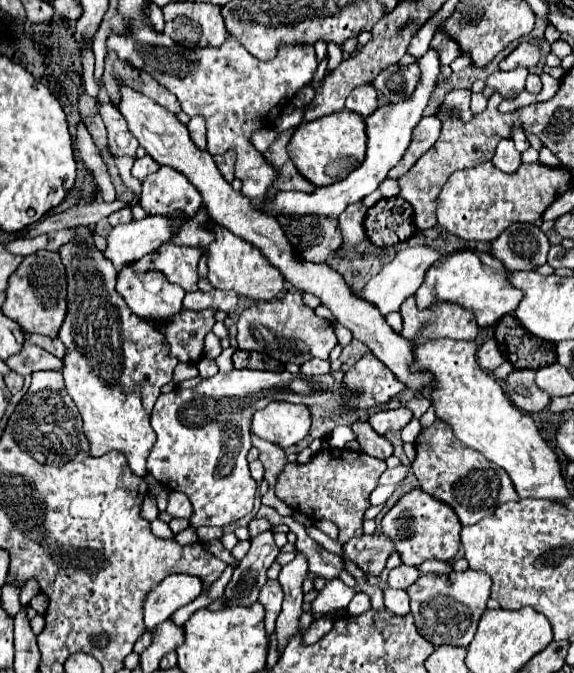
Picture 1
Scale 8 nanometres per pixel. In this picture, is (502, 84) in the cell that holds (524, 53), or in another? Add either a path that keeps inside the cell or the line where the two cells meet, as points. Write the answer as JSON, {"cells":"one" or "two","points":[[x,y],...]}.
{"cells":"two","points":[[498,69],[501,71],[512,71],[516,70],[517,68],[528,69]]}

